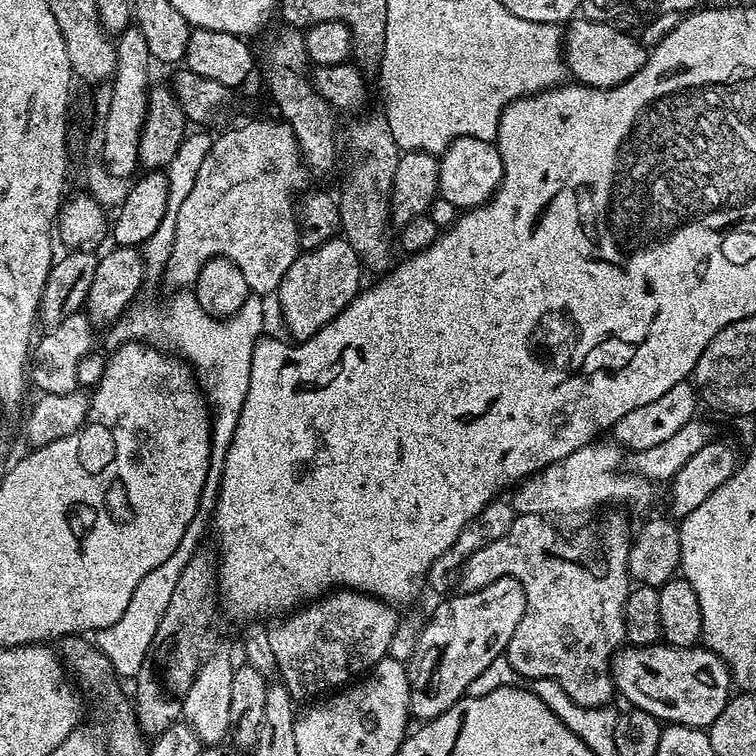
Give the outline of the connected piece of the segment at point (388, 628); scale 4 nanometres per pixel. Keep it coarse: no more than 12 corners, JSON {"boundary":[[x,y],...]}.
{"boundary":[[335,589],[273,619],[293,699],[347,685],[389,655],[389,601]]}

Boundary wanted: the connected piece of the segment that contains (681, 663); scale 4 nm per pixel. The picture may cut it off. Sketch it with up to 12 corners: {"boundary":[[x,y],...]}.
{"boundary":[[703,646],[621,647],[615,691],[661,722],[705,730],[734,692]]}

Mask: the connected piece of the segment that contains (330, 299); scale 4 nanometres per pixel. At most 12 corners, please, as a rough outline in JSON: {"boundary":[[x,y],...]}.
{"boundary":[[343,238],[301,251],[278,289],[293,341],[309,340],[362,291]]}

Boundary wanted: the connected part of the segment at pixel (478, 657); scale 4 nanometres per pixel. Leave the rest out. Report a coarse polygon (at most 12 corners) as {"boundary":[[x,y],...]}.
{"boundary":[[509,576],[444,598],[407,665],[411,715],[441,716],[505,655]]}

